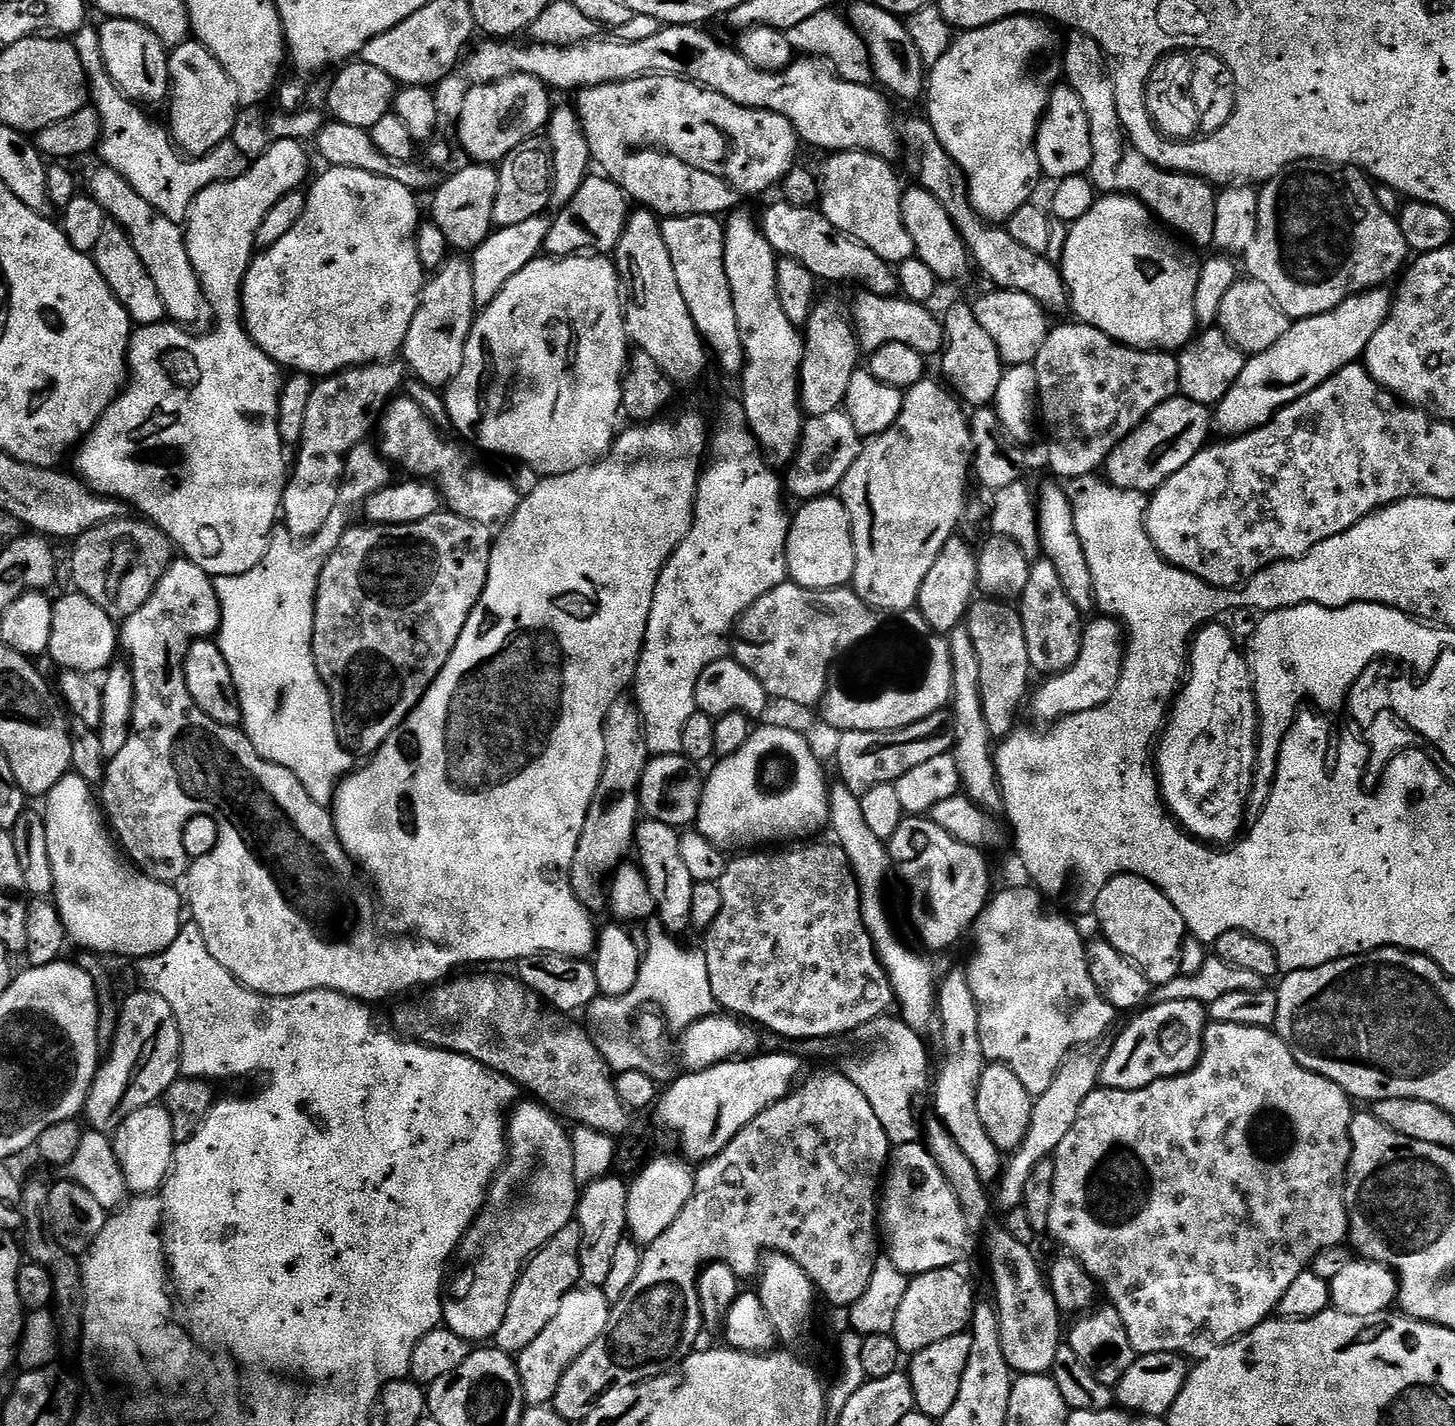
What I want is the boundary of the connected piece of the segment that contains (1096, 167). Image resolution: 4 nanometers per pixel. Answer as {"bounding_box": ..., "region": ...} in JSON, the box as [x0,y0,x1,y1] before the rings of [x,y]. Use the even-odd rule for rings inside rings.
{"bounding_box":[1063,31,1217,249],"region":[[[1073,31],[1071,35],[1063,45],[1063,79],[1067,87],[1072,88],[1078,98],[1082,98],[1086,118],[1090,118],[1090,146],[1094,146],[1090,169],[1093,189],[1100,194],[1134,196],[1151,210],[1153,217],[1161,225],[1167,226],[1181,237],[1189,236],[1197,244],[1197,249],[1209,247],[1214,238],[1217,189],[1201,176],[1190,176],[1186,172],[1167,172],[1165,168],[1159,168],[1133,146],[1124,130],[1124,124],[1118,118],[1116,82],[1103,48],[1085,32]]]}

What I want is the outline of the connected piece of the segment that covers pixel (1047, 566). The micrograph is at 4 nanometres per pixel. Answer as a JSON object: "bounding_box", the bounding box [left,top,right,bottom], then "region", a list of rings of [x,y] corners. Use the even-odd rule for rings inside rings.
{"bounding_box":[1018,558,1084,674],"region":[[[1047,558],[1037,559],[1031,565],[1026,590],[1018,599],[1018,611],[1026,630],[1026,650],[1030,650],[1030,662],[1037,673],[1059,674],[1070,666],[1074,666],[1080,653],[1080,640],[1084,637],[1082,614],[1076,609],[1074,602],[1070,602],[1066,590],[1062,587],[1062,582],[1059,581],[1058,570],[1055,570],[1054,564]]]}

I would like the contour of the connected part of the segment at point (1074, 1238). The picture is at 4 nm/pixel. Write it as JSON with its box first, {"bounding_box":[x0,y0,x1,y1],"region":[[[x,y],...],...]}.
{"bounding_box":[1048,1022,1354,1358],"region":[[[1212,1022],[1212,1023],[1209,1023],[1209,1024],[1208,1024],[1208,1025],[1207,1025],[1207,1027],[1205,1027],[1205,1029],[1204,1029],[1204,1052],[1203,1052],[1203,1053],[1202,1053],[1202,1055],[1201,1055],[1201,1056],[1200,1056],[1200,1060],[1199,1060],[1199,1062],[1198,1062],[1198,1063],[1196,1063],[1196,1065],[1195,1065],[1195,1066],[1193,1066],[1193,1067],[1192,1067],[1192,1070],[1191,1070],[1191,1072],[1187,1072],[1187,1073],[1186,1073],[1186,1074],[1182,1074],[1182,1075],[1181,1075],[1181,1076],[1171,1076],[1171,1077],[1170,1077],[1170,1078],[1166,1078],[1166,1079],[1165,1079],[1165,1080],[1155,1080],[1155,1081],[1154,1081],[1154,1083],[1153,1083],[1153,1084],[1151,1084],[1151,1085],[1150,1085],[1150,1086],[1146,1086],[1146,1087],[1145,1087],[1145,1088],[1139,1088],[1139,1089],[1138,1089],[1138,1090],[1122,1090],[1122,1089],[1121,1089],[1121,1088],[1106,1088],[1106,1087],[1103,1087],[1103,1086],[1101,1086],[1101,1087],[1099,1087],[1099,1088],[1097,1088],[1097,1089],[1096,1089],[1096,1091],[1095,1091],[1095,1092],[1092,1092],[1092,1093],[1091,1093],[1091,1094],[1090,1094],[1090,1098],[1086,1098],[1086,1102],[1082,1102],[1082,1110],[1081,1110],[1081,1111],[1080,1111],[1080,1117],[1079,1117],[1079,1118],[1078,1118],[1078,1122],[1074,1122],[1074,1126],[1073,1126],[1073,1127],[1072,1127],[1072,1129],[1071,1129],[1071,1130],[1070,1130],[1070,1134],[1066,1134],[1066,1138],[1062,1138],[1062,1142],[1061,1142],[1061,1143],[1060,1143],[1060,1145],[1059,1145],[1059,1146],[1057,1146],[1057,1148],[1056,1148],[1056,1151],[1055,1151],[1055,1153],[1054,1153],[1054,1163],[1055,1163],[1055,1166],[1056,1166],[1056,1170],[1055,1170],[1055,1172],[1054,1172],[1054,1206],[1050,1206],[1050,1222],[1049,1222],[1049,1223],[1048,1223],[1048,1232],[1049,1232],[1049,1233],[1050,1233],[1050,1236],[1053,1236],[1053,1238],[1054,1238],[1054,1239],[1056,1239],[1056,1240],[1057,1240],[1057,1242],[1058,1242],[1058,1243],[1060,1243],[1060,1244],[1061,1244],[1061,1246],[1062,1246],[1062,1247],[1064,1247],[1064,1248],[1061,1248],[1061,1249],[1064,1249],[1064,1250],[1067,1250],[1067,1251],[1068,1251],[1068,1252],[1069,1252],[1069,1253],[1071,1253],[1071,1255],[1073,1255],[1073,1256],[1075,1256],[1075,1257],[1076,1257],[1076,1259],[1078,1259],[1078,1260],[1080,1260],[1080,1261],[1081,1261],[1081,1262],[1082,1262],[1082,1266],[1083,1266],[1083,1267],[1084,1267],[1084,1269],[1085,1269],[1085,1270],[1087,1270],[1087,1272],[1089,1272],[1089,1273],[1090,1273],[1090,1274],[1091,1274],[1091,1275],[1092,1275],[1092,1278],[1093,1278],[1093,1280],[1095,1280],[1095,1281],[1096,1281],[1096,1283],[1097,1283],[1097,1285],[1100,1285],[1100,1286],[1102,1286],[1102,1288],[1103,1288],[1103,1291],[1104,1291],[1104,1288],[1105,1288],[1105,1290],[1106,1290],[1106,1291],[1108,1291],[1108,1296],[1109,1296],[1109,1298],[1110,1298],[1110,1299],[1112,1299],[1112,1300],[1109,1300],[1109,1301],[1110,1301],[1110,1304],[1111,1304],[1111,1307],[1113,1307],[1113,1308],[1116,1308],[1116,1309],[1117,1309],[1117,1310],[1118,1310],[1118,1314],[1122,1314],[1122,1322],[1123,1322],[1123,1323],[1124,1323],[1124,1324],[1125,1324],[1125,1325],[1126,1325],[1126,1327],[1127,1327],[1127,1328],[1128,1328],[1128,1333],[1129,1333],[1129,1334],[1130,1334],[1130,1338],[1131,1338],[1131,1339],[1132,1339],[1132,1345],[1133,1345],[1133,1346],[1134,1346],[1134,1350],[1135,1350],[1135,1351],[1136,1351],[1136,1353],[1137,1353],[1137,1354],[1139,1354],[1139,1355],[1141,1355],[1141,1356],[1145,1356],[1145,1355],[1146,1355],[1146,1354],[1158,1354],[1158,1353],[1159,1353],[1159,1352],[1177,1352],[1177,1354],[1178,1354],[1178,1355],[1179,1355],[1179,1356],[1183,1356],[1183,1357],[1185,1357],[1185,1358],[1193,1358],[1193,1357],[1192,1357],[1192,1356],[1196,1356],[1196,1357],[1195,1357],[1195,1358],[1203,1358],[1203,1357],[1206,1357],[1206,1356],[1209,1356],[1209,1355],[1210,1355],[1210,1354],[1214,1354],[1214,1350],[1218,1350],[1218,1349],[1219,1349],[1219,1348],[1221,1348],[1221,1347],[1222,1347],[1222,1346],[1226,1346],[1226,1345],[1227,1345],[1227,1344],[1228,1344],[1228,1343],[1230,1343],[1230,1341],[1232,1341],[1232,1340],[1237,1340],[1237,1338],[1239,1338],[1239,1337],[1240,1337],[1240,1336],[1245,1336],[1245,1334],[1247,1334],[1247,1332],[1249,1332],[1249,1331],[1250,1331],[1250,1330],[1254,1330],[1254,1326],[1258,1326],[1258,1325],[1259,1325],[1259,1324],[1260,1324],[1260,1323],[1262,1323],[1262,1322],[1263,1322],[1263,1320],[1266,1320],[1266,1319],[1269,1319],[1269,1317],[1271,1317],[1271,1316],[1272,1316],[1272,1315],[1273,1315],[1273,1313],[1275,1313],[1275,1312],[1276,1312],[1276,1311],[1277,1311],[1277,1309],[1279,1309],[1279,1306],[1280,1306],[1280,1303],[1281,1303],[1281,1302],[1282,1302],[1282,1294],[1286,1294],[1286,1290],[1290,1290],[1290,1286],[1291,1286],[1291,1285],[1292,1285],[1292,1283],[1293,1283],[1293,1282],[1294,1282],[1294,1281],[1296,1281],[1296,1279],[1297,1279],[1297,1278],[1298,1278],[1298,1277],[1300,1277],[1300,1276],[1301,1276],[1301,1274],[1303,1274],[1303,1272],[1306,1272],[1306,1271],[1309,1271],[1309,1269],[1311,1269],[1311,1266],[1312,1266],[1312,1259],[1313,1259],[1313,1258],[1314,1258],[1314,1257],[1315,1257],[1315,1256],[1317,1256],[1317,1255],[1318,1255],[1318,1253],[1320,1253],[1320,1252],[1321,1252],[1321,1251],[1322,1251],[1322,1250],[1326,1250],[1326,1249],[1327,1249],[1327,1248],[1329,1248],[1329,1247],[1330,1247],[1330,1246],[1338,1246],[1338,1245],[1339,1245],[1339,1244],[1344,1244],[1344,1243],[1345,1243],[1345,1241],[1347,1241],[1347,1240],[1348,1240],[1348,1207],[1347,1207],[1347,1206],[1346,1206],[1346,1202],[1345,1202],[1345,1201],[1344,1201],[1344,1186],[1345,1186],[1345,1183],[1346,1183],[1346,1181],[1347,1181],[1347,1178],[1348,1178],[1348,1163],[1349,1163],[1349,1162],[1350,1162],[1350,1158],[1351,1158],[1351,1157],[1352,1157],[1352,1139],[1350,1139],[1350,1137],[1348,1137],[1348,1135],[1349,1135],[1349,1134],[1350,1134],[1350,1126],[1351,1126],[1351,1125],[1352,1125],[1352,1118],[1353,1118],[1353,1115],[1354,1115],[1354,1104],[1353,1104],[1353,1101],[1352,1101],[1352,1100],[1351,1100],[1351,1099],[1350,1099],[1350,1097],[1349,1097],[1349,1095],[1348,1095],[1348,1093],[1347,1093],[1347,1092],[1344,1092],[1344,1091],[1343,1091],[1343,1090],[1341,1090],[1341,1089],[1340,1089],[1340,1087],[1338,1087],[1338,1085],[1336,1085],[1336,1084],[1335,1084],[1335,1083],[1334,1083],[1334,1082],[1330,1082],[1330,1081],[1329,1081],[1329,1080],[1328,1080],[1328,1079],[1327,1079],[1327,1078],[1325,1078],[1325,1076],[1319,1076],[1319,1075],[1318,1075],[1318,1074],[1317,1074],[1317,1072],[1311,1072],[1311,1071],[1310,1071],[1310,1070],[1306,1070],[1306,1069],[1305,1069],[1305,1068],[1304,1068],[1304,1067],[1302,1067],[1302,1065],[1300,1065],[1300,1064],[1299,1064],[1299,1062],[1297,1062],[1297,1060],[1296,1060],[1296,1059],[1295,1059],[1295,1058],[1294,1058],[1294,1054],[1293,1054],[1293,1053],[1292,1053],[1292,1051],[1291,1051],[1291,1050],[1290,1050],[1290,1046],[1289,1046],[1289,1045],[1288,1045],[1288,1044],[1287,1044],[1287,1043],[1286,1043],[1286,1041],[1285,1041],[1285,1040],[1283,1040],[1283,1038],[1281,1038],[1281,1036],[1278,1036],[1278,1035],[1276,1035],[1276,1033],[1275,1033],[1275,1031],[1273,1031],[1273,1029],[1272,1029],[1272,1028],[1259,1028],[1259,1027],[1258,1027],[1258,1026],[1242,1026],[1242,1025],[1241,1025],[1241,1024],[1217,1024],[1217,1023],[1215,1023],[1215,1022]]]}

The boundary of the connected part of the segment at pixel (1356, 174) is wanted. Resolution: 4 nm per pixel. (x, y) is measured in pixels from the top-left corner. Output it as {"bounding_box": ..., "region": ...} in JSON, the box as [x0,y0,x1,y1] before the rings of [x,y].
{"bounding_box":[1246,160,1410,322],"region":[[[1299,160],[1297,164],[1287,164],[1274,178],[1267,180],[1259,189],[1259,194],[1258,230],[1250,250],[1246,254],[1246,261],[1248,260],[1247,275],[1253,280],[1262,282],[1262,286],[1269,288],[1270,294],[1274,294],[1274,302],[1278,302],[1278,306],[1282,306],[1282,310],[1287,314],[1289,321],[1295,322],[1318,314],[1326,314],[1337,308],[1347,296],[1359,296],[1360,293],[1369,292],[1372,288],[1387,285],[1389,283],[1387,280],[1396,271],[1399,273],[1409,259],[1410,249],[1406,238],[1402,238],[1399,219],[1395,215],[1387,213],[1379,205],[1378,198],[1375,197],[1373,181],[1365,176],[1359,168],[1349,168],[1343,164],[1325,164],[1323,160]]]}

